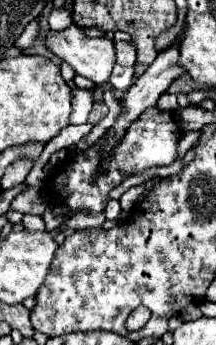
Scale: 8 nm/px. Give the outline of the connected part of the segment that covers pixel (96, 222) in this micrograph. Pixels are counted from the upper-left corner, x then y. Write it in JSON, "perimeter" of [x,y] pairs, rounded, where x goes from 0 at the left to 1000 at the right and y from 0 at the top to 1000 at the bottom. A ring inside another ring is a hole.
{"perimeter":[[[352,614],[333,629],[301,641],[296,652],[343,667],[463,661],[486,638],[491,629],[477,614],[444,623],[394,623],[375,614]]]}

